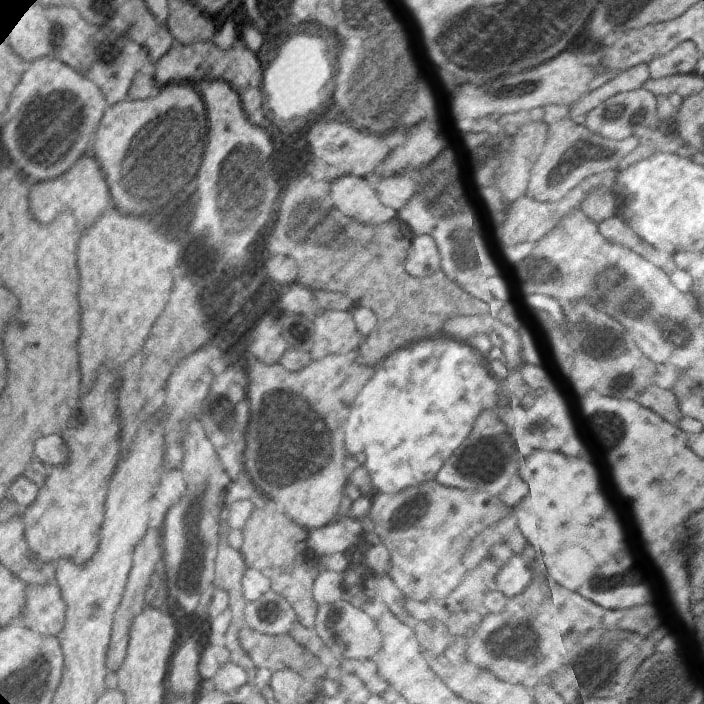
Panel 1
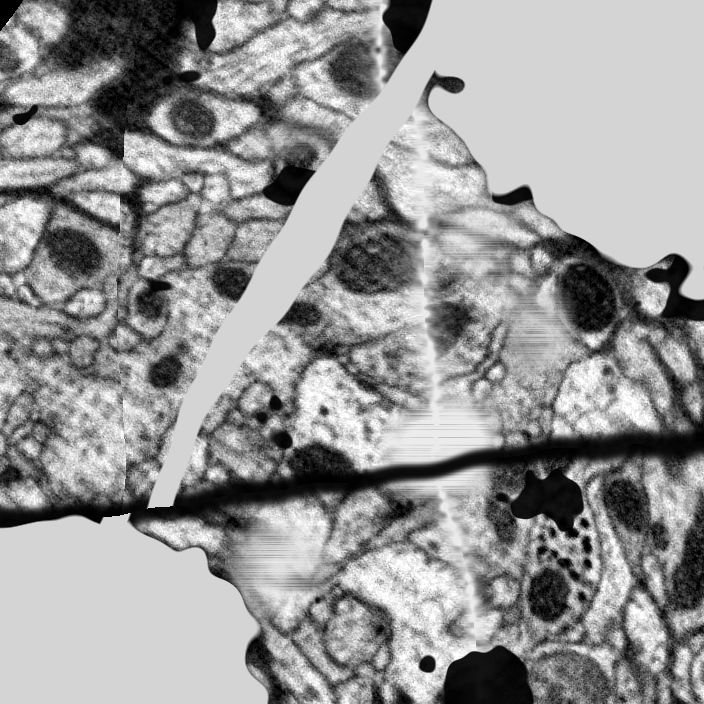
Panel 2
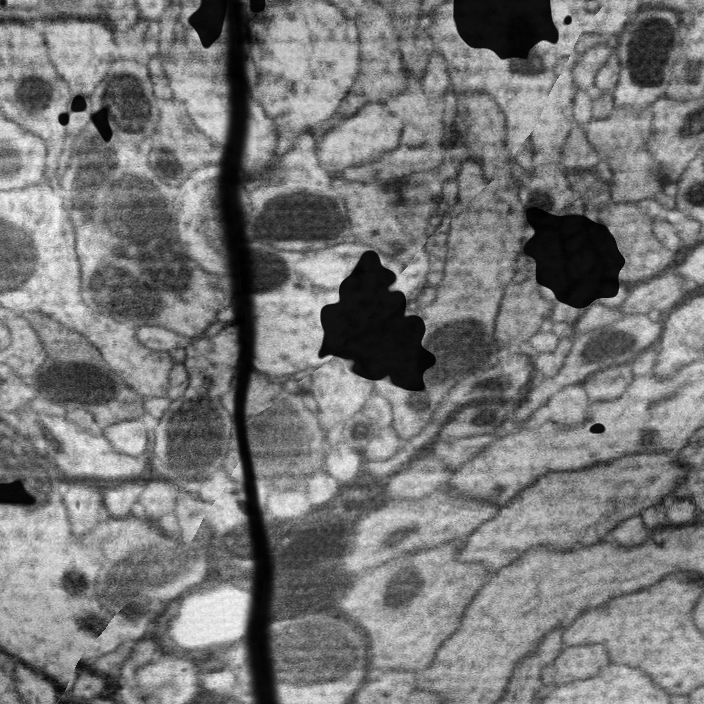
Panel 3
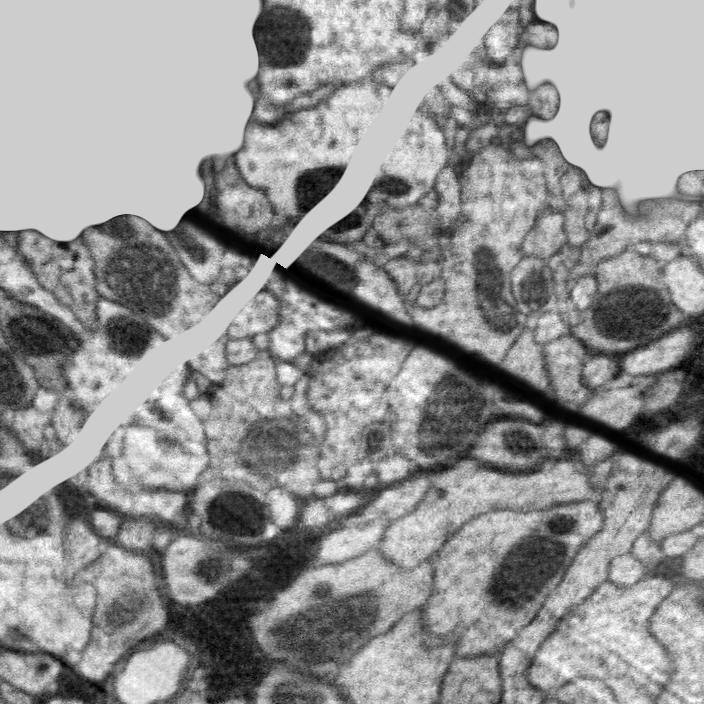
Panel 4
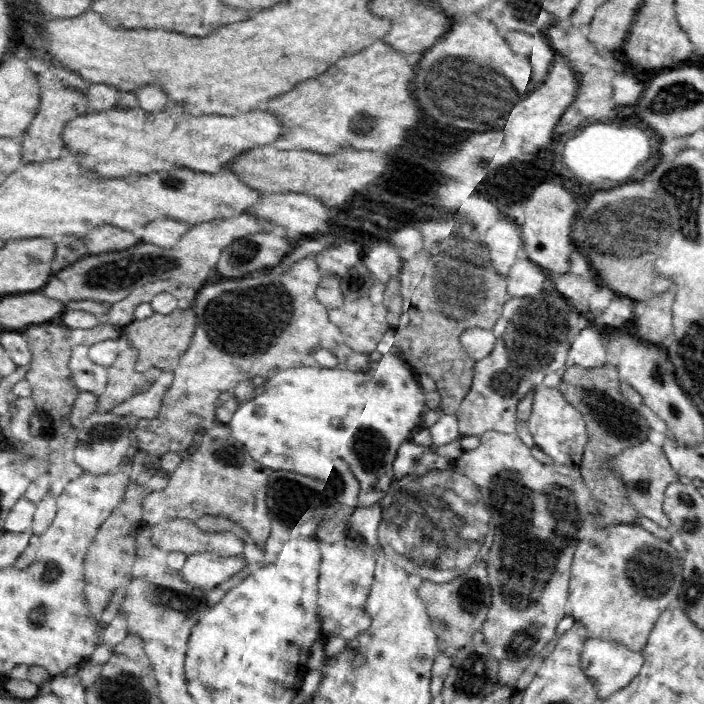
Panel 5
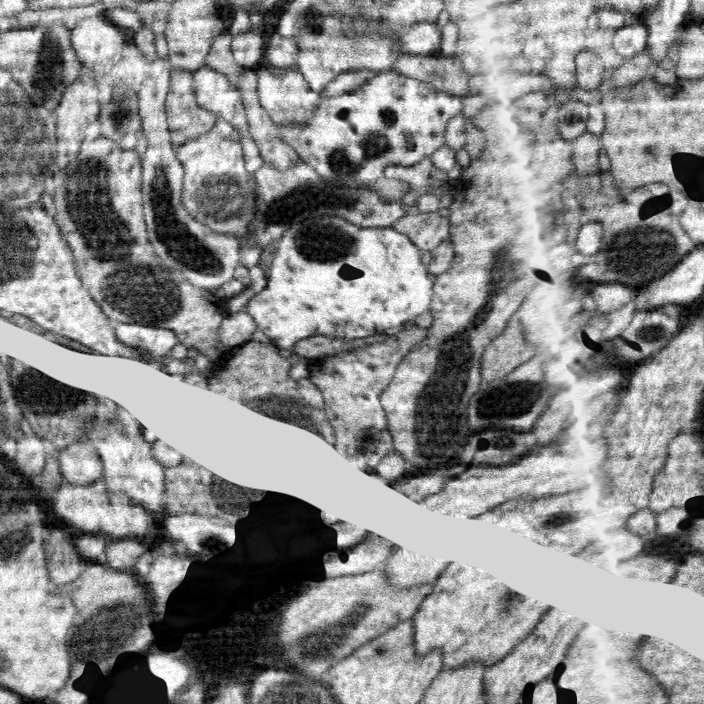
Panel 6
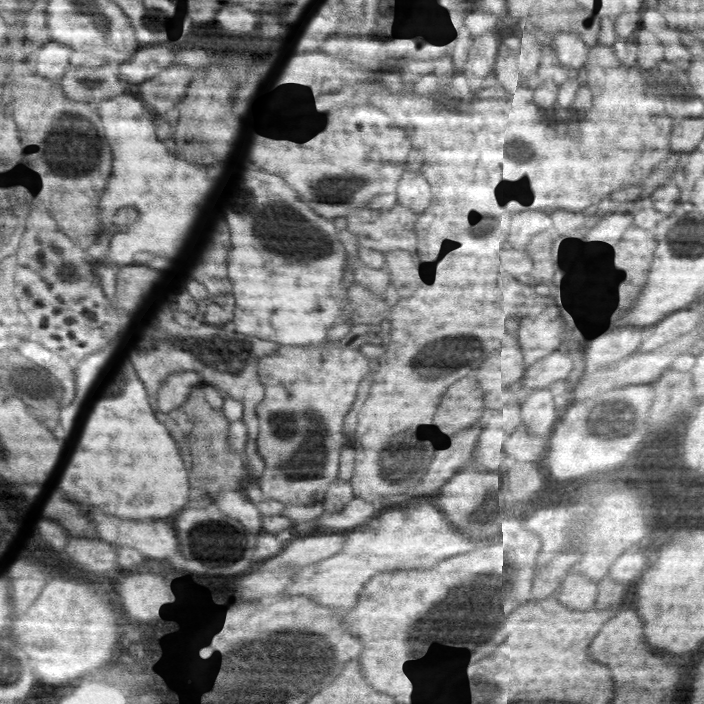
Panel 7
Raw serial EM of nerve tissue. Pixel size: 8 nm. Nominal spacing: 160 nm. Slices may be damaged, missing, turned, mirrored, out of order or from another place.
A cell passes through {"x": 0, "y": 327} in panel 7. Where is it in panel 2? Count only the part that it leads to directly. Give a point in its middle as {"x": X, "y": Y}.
{"x": 649, "y": 639}

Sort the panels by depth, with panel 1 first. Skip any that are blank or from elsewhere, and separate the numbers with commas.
1, 5, 3, 6, 4, 2, 7

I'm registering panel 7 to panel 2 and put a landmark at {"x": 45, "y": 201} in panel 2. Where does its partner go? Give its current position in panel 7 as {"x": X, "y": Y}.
{"x": 680, "y": 298}

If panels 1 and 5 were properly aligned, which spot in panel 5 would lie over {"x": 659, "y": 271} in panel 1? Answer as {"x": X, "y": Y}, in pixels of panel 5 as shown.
{"x": 557, "y": 613}

